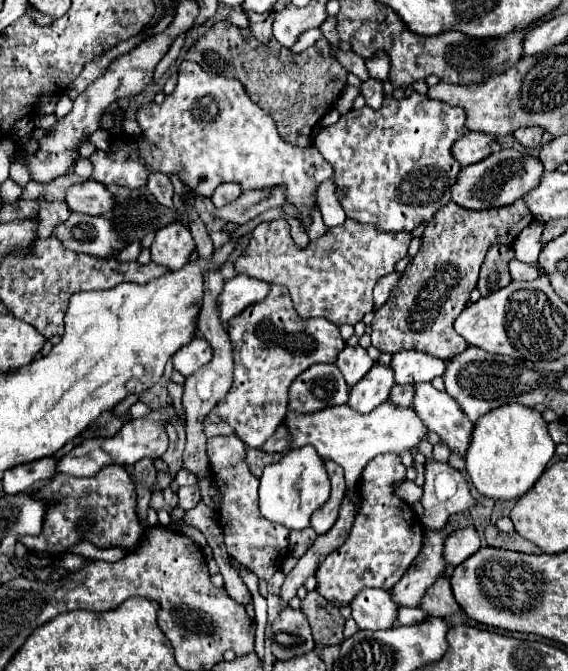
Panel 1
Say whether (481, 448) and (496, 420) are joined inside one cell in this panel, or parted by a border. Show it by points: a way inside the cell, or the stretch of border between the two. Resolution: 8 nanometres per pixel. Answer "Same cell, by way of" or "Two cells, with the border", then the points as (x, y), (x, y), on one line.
Same cell, by way of (494, 436)

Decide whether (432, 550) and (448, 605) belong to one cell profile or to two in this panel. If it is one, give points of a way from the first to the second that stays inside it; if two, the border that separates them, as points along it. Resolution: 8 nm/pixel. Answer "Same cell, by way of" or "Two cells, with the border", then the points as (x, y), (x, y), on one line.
Two cells, with the border (420, 607), (420, 602), (426, 590), (443, 575)

